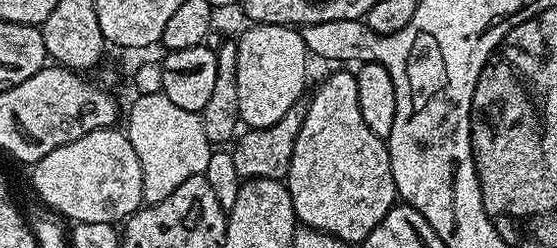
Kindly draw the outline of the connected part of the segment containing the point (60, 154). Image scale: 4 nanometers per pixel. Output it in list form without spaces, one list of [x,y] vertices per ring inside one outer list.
[[[118,127],[93,130],[65,146],[57,146],[57,150],[37,161],[30,172],[36,194],[52,209],[47,208],[60,217],[68,216],[71,222],[118,225],[144,203],[141,162],[137,162],[126,131]]]

